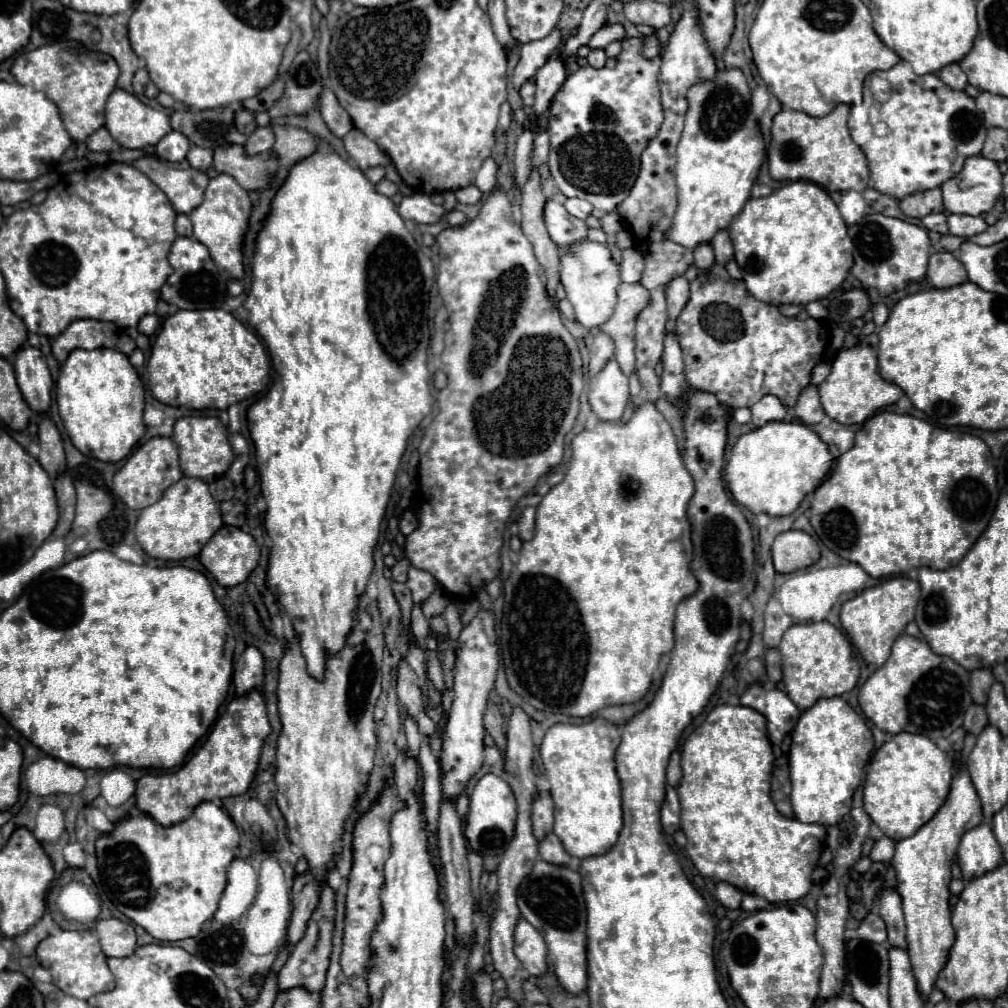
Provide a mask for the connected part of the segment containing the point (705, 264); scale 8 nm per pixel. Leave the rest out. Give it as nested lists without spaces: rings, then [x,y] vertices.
[[[698,244],[694,248],[694,262],[700,270],[708,270],[714,264],[714,252],[710,244]]]

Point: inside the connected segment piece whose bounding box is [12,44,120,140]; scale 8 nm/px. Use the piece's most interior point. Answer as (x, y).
(79, 83)

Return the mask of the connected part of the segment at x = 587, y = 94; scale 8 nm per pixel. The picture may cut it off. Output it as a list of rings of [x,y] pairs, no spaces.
[[[624,38],[622,52],[618,54],[618,64],[614,68],[578,68],[566,78],[550,104],[550,156],[548,166],[558,190],[568,198],[584,198],[594,210],[596,218],[614,212],[622,200],[630,194],[638,172],[640,154],[648,142],[658,134],[664,114],[660,110],[660,90],[656,90],[656,74],[660,70],[660,56],[644,58],[642,38]]]

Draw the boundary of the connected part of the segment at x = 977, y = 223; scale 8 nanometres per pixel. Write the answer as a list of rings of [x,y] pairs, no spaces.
[[[950,214],[948,216],[948,228],[950,234],[960,238],[970,238],[974,234],[980,234],[986,230],[986,222],[982,216],[968,216],[968,214]]]

